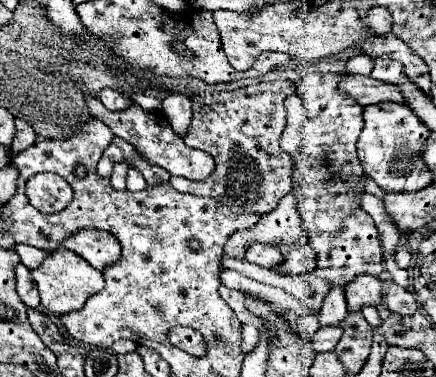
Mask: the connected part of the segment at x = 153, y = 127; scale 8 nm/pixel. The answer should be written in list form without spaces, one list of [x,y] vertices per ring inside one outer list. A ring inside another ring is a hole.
[[[84,96],[84,100],[86,100],[92,116],[102,120],[114,132],[114,136],[128,140],[128,144],[132,144],[136,148],[136,152],[150,164],[168,170],[172,176],[184,176],[188,180],[202,180],[204,176],[208,176],[208,172],[212,172],[212,156],[208,156],[206,152],[188,148],[184,144],[184,140],[180,140],[180,136],[176,136],[172,132],[172,128],[168,128],[164,114],[160,114],[160,112],[144,114],[144,110],[134,102],[130,104],[130,108],[126,108],[122,112],[110,112],[108,108],[104,108],[104,104],[96,96]]]

